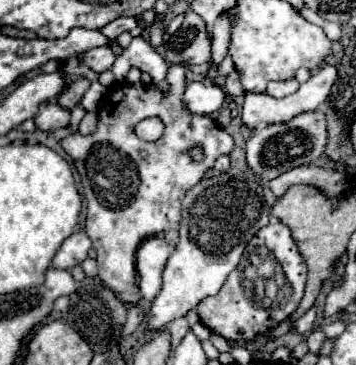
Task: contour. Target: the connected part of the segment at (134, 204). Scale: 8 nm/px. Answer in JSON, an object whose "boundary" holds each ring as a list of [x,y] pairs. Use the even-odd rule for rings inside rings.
{"boundary":[[[169,65],[165,81],[169,85],[167,91],[157,89],[153,83],[121,83],[113,87],[99,109],[97,129],[91,135],[75,131],[61,141],[61,147],[73,159],[83,181],[87,199],[85,233],[97,251],[99,277],[111,291],[115,291],[117,299],[127,305],[137,305],[141,301],[135,271],[135,251],[139,243],[147,237],[163,235],[169,245],[175,245],[179,239],[177,231],[185,193],[201,181],[219,155],[229,155],[233,149],[233,139],[223,127],[207,115],[187,111],[181,103],[181,93],[185,91],[187,81],[185,67]],[[147,117],[161,117],[165,123],[163,135],[153,143],[139,139],[133,131],[137,121]],[[193,145],[201,145],[205,151],[201,163],[193,163],[187,153]]]}

